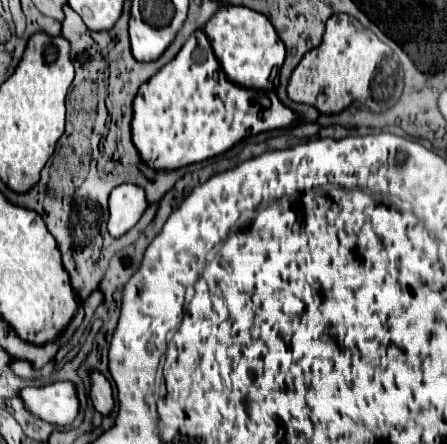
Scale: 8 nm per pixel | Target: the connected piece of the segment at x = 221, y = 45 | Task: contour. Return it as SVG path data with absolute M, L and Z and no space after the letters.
M218 3L216 15L206 25L206 35L212 41L212 49L224 67L224 73L232 83L248 89L274 89L276 75L284 63L286 47L274 31L272 23L258 11L240 5Z

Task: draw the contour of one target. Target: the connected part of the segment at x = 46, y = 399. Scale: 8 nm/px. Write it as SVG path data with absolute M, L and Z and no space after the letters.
M58 381L40 389L24 389L20 393L24 405L40 419L54 425L70 425L80 411L76 385L70 381Z

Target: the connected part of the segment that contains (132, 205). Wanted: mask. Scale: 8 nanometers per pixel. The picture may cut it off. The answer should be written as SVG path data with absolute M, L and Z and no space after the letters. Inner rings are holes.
M120 185L110 195L110 221L108 231L112 237L122 237L128 233L146 211L146 191L138 185Z

